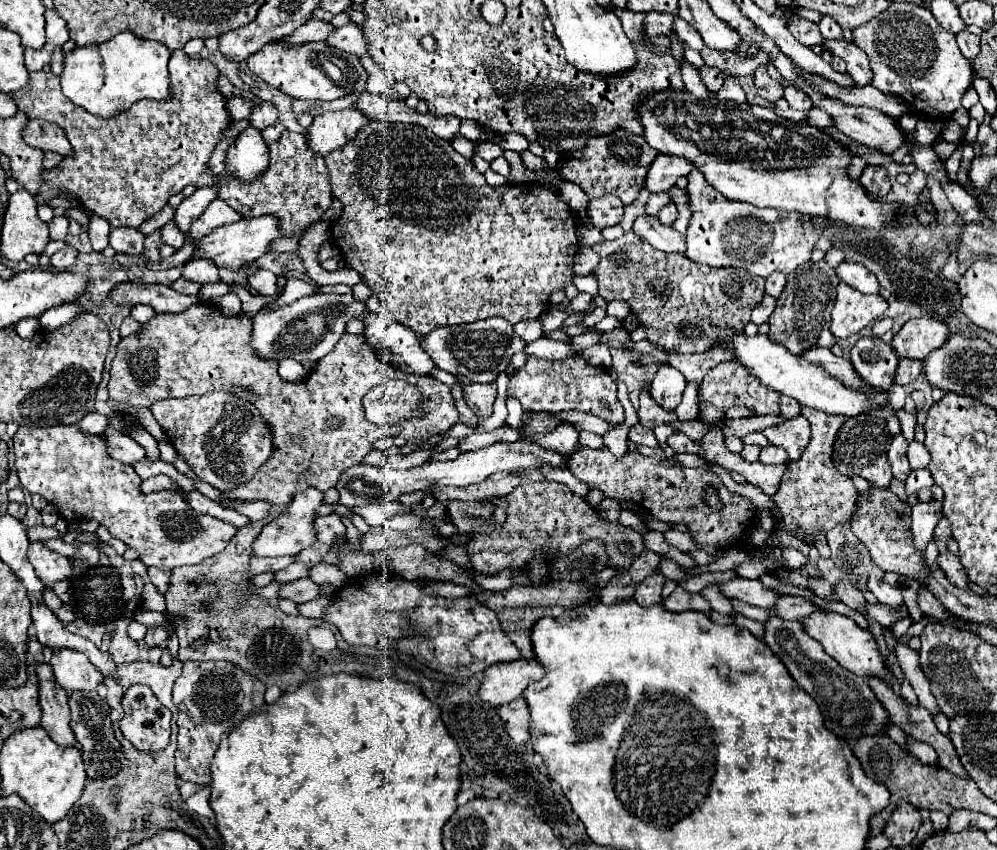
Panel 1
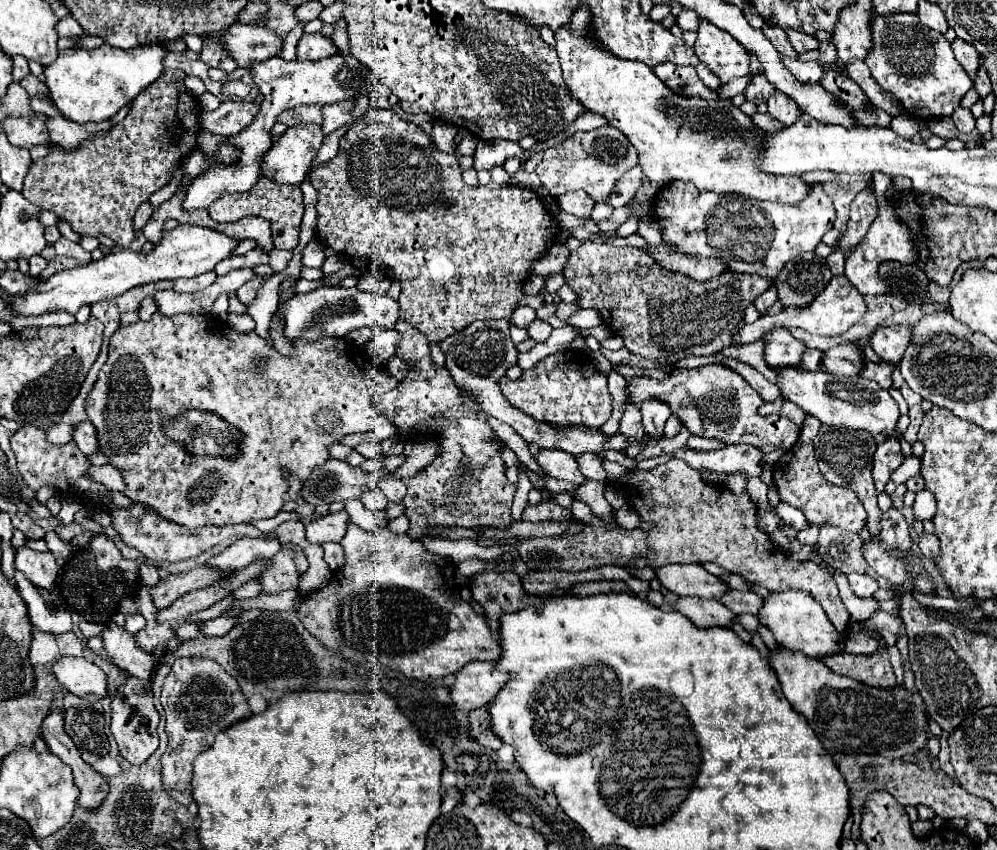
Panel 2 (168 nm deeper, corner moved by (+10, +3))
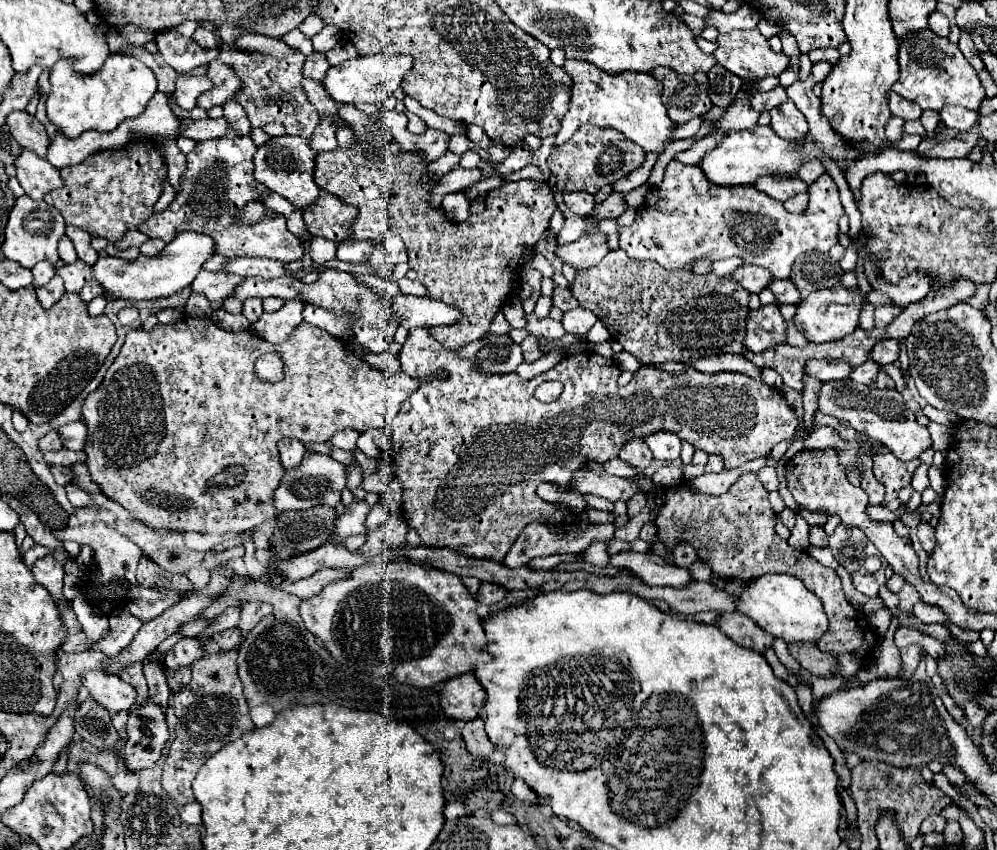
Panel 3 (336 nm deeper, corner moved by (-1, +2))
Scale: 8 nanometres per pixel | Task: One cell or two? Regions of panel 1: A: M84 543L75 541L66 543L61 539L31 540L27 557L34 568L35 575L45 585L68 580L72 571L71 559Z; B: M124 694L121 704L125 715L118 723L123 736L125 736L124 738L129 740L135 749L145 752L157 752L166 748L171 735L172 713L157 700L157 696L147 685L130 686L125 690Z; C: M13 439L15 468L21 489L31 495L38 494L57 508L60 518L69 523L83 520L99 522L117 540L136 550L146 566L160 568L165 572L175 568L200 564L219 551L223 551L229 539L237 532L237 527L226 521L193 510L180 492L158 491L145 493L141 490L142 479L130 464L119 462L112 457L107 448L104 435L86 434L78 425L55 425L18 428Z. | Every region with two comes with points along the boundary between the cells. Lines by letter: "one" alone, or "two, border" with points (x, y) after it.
A: two, border (45, 542), (48, 547), (70, 559)
B: one
C: one

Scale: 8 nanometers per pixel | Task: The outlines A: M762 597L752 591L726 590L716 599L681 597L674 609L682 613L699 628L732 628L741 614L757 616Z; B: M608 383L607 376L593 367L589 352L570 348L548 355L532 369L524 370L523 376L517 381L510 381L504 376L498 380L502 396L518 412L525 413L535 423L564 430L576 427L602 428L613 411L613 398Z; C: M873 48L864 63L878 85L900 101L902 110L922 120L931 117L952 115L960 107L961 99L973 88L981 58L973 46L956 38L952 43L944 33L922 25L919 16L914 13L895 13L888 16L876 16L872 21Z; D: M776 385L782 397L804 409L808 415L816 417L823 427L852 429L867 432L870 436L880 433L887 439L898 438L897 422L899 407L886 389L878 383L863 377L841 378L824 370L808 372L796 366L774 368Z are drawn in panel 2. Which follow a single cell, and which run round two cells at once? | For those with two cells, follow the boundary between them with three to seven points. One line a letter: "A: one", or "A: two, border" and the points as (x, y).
A: two, border (715, 600), (718, 600), (738, 617)
B: one
C: two, border (951, 43), (956, 61), (973, 80)
D: one

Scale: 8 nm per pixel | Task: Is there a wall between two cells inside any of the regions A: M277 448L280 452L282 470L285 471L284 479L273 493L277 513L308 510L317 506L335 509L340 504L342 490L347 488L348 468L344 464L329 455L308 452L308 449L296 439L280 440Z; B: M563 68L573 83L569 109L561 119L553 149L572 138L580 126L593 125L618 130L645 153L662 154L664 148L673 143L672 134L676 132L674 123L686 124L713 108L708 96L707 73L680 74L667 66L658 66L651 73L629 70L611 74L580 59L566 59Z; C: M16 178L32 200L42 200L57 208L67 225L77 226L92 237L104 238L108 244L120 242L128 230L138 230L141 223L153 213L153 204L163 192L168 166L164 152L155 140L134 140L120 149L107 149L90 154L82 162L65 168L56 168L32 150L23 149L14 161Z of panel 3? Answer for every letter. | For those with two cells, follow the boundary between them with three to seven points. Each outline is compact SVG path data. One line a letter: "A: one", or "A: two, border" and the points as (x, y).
A: two, border (307, 451), (295, 469), (289, 469), (285, 472)
B: two, border (651, 72), (662, 86), (660, 90), (661, 102), (666, 108), (667, 115), (675, 122)
C: two, border (59, 169), (63, 185), (51, 189), (43, 198)

